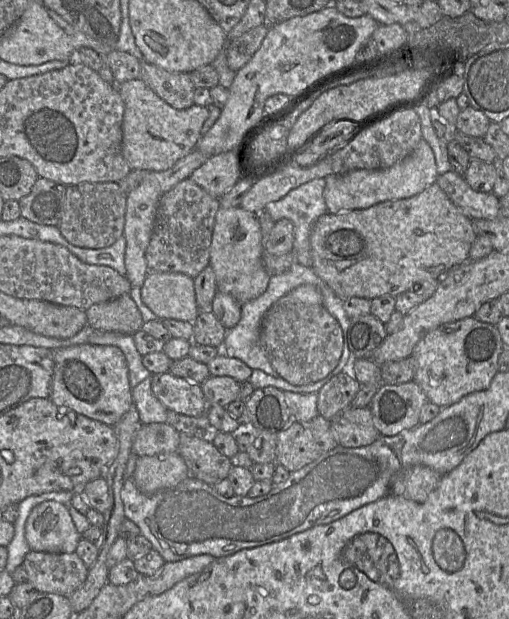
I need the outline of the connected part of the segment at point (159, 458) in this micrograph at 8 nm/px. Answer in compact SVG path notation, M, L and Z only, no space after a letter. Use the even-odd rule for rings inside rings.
M179 452L163 453L138 458L133 481L146 495L160 489L176 486L191 477L190 471Z

